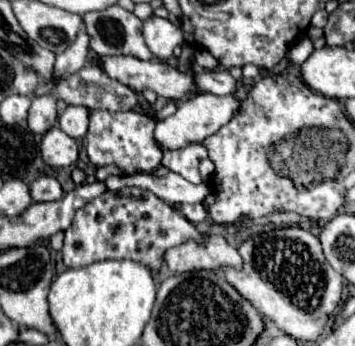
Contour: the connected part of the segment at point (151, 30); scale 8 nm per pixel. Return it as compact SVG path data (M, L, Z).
M152 16L150 20L144 22L144 38L146 38L150 52L158 60L168 60L174 48L184 42L182 30L170 20L164 20L158 16Z

